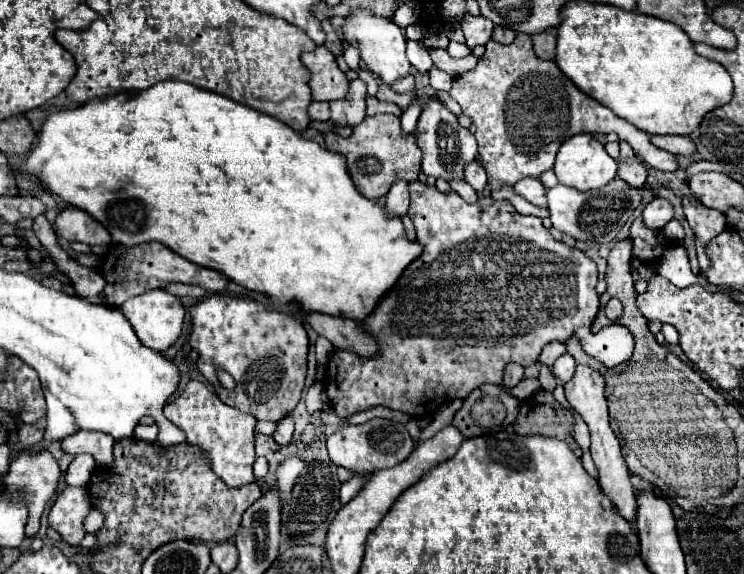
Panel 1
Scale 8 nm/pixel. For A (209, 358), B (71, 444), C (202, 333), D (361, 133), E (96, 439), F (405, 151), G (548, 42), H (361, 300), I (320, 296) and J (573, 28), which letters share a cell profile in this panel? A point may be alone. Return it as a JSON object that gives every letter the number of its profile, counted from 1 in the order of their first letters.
{"A":1,"B":2,"C":1,"D":3,"E":2,"F":3,"G":4,"H":5,"I":5,"J":6}

